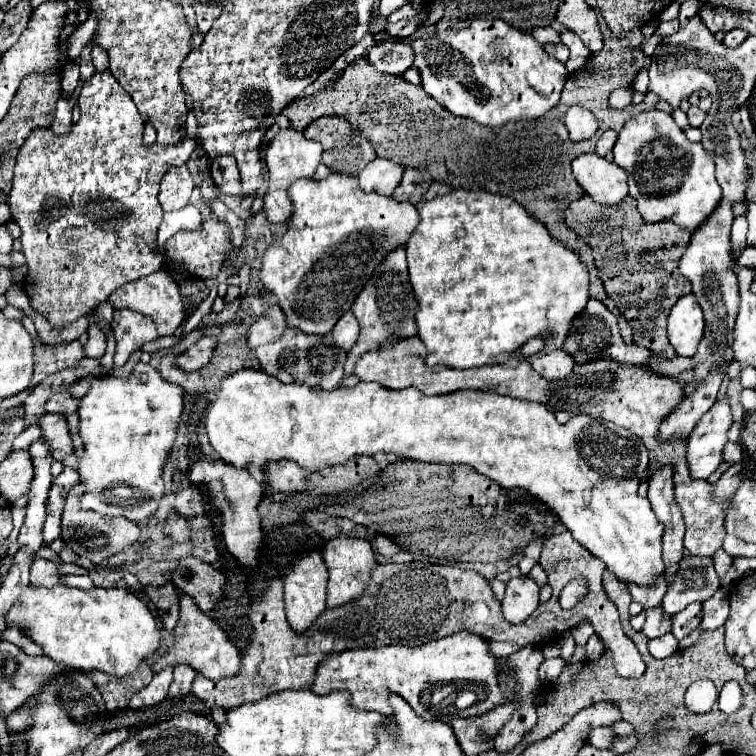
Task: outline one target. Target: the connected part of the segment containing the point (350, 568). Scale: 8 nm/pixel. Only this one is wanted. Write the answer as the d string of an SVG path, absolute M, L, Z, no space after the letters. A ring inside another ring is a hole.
M337 536L329 540L323 548L323 558L327 562L329 570L329 582L327 582L327 606L337 608L339 604L345 604L347 600L355 600L363 592L369 580L369 572L375 566L375 554L371 550L371 544L363 538L345 538Z

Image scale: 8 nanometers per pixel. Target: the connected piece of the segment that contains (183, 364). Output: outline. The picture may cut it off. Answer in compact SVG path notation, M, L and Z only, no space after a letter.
M203 336L187 352L183 352L175 358L175 366L183 372L199 370L201 366L205 366L209 362L213 348L215 348L215 338L205 338Z

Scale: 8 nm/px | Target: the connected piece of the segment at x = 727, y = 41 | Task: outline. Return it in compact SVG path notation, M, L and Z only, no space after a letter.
M731 30L731 32L725 34L723 44L725 44L727 48L735 48L735 46L739 46L745 38L747 38L747 32L743 32L743 30Z

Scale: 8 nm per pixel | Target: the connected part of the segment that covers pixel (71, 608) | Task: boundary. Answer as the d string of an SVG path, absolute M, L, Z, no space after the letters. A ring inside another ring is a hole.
M55 584L53 588L45 586L25 586L19 600L11 606L7 612L7 626L19 628L33 640L37 646L41 646L43 656L55 660L57 664L65 664L69 668L77 670L101 670L115 676L125 676L133 672L141 660L155 654L161 642L161 632L151 616L147 604L139 600L131 590L127 588L71 588L65 584Z

